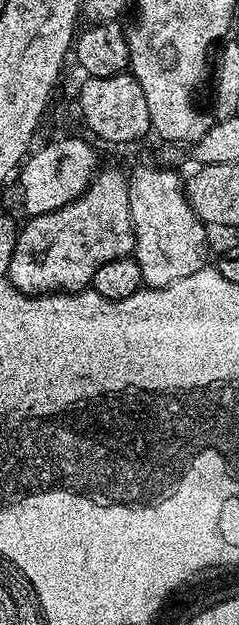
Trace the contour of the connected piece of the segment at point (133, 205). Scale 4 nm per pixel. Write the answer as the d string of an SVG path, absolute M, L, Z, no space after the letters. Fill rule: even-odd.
M138 165L128 173L128 203L134 228L132 256L140 267L143 286L162 289L204 268L208 229L186 202L183 178L158 165Z

